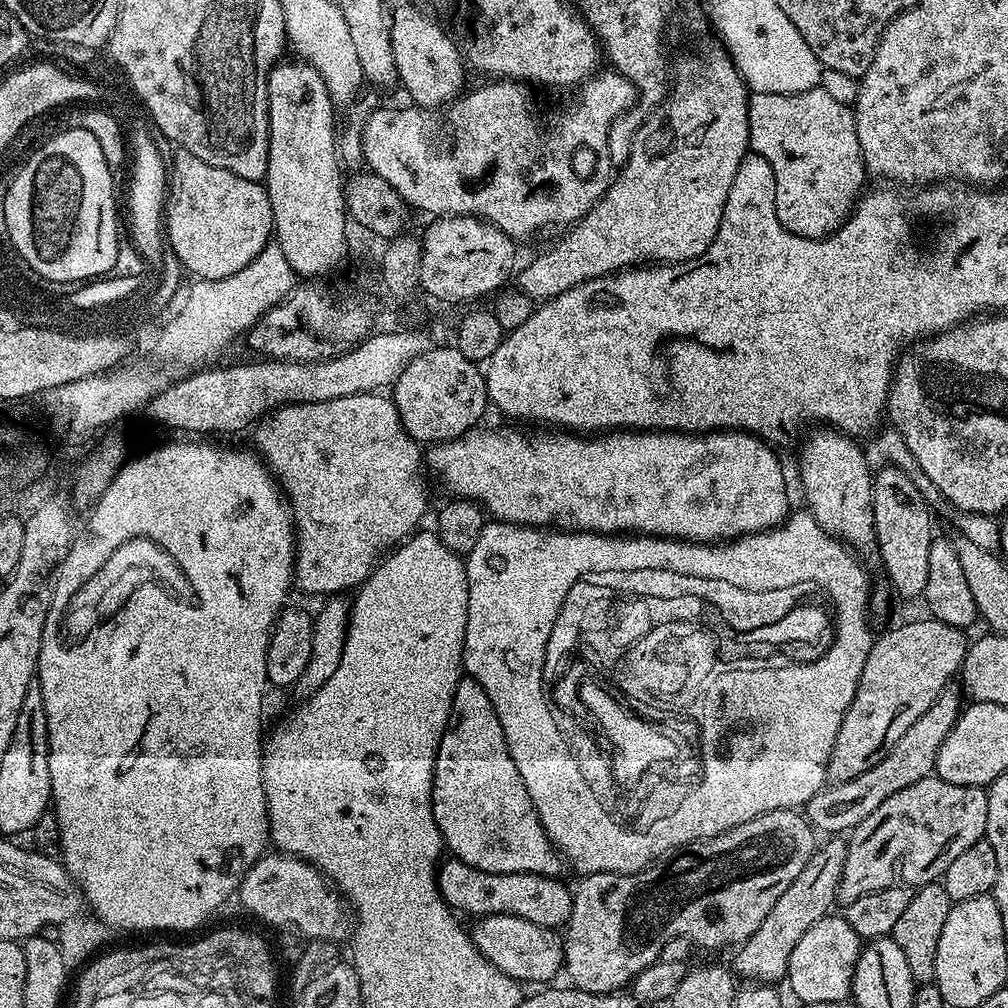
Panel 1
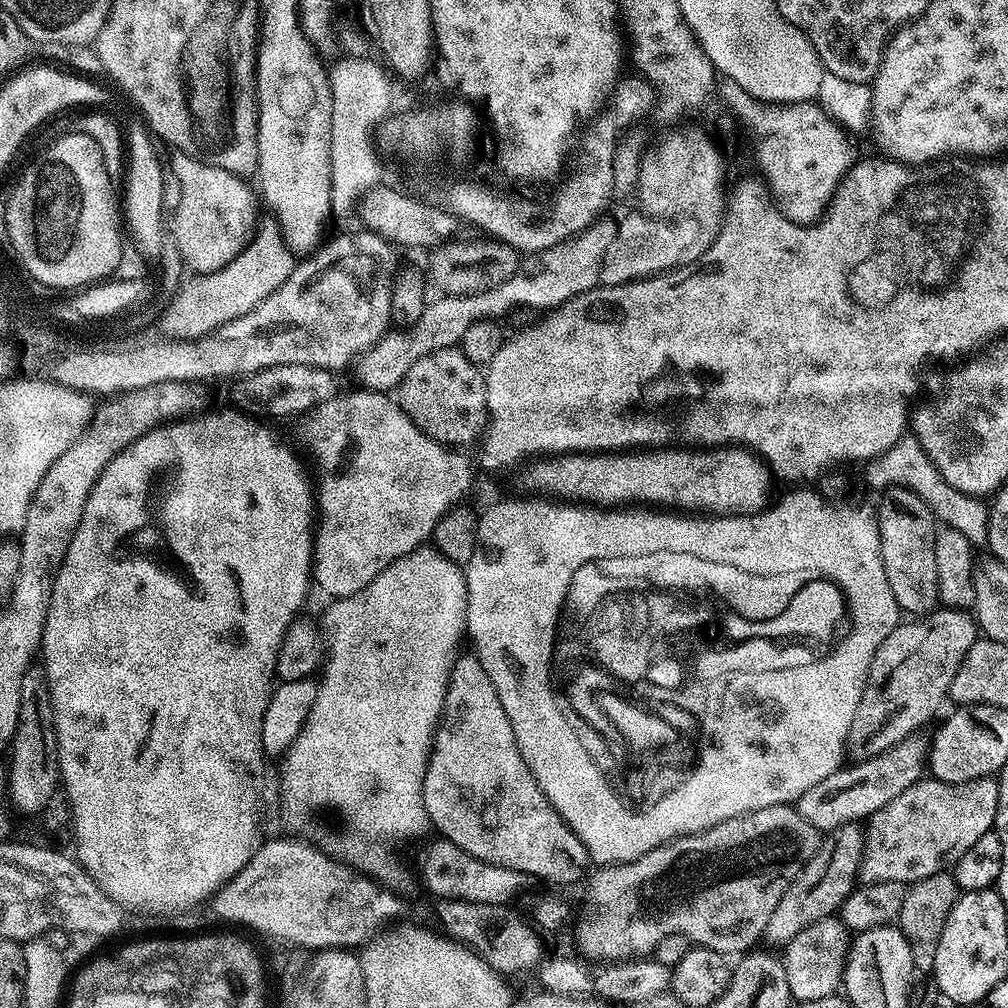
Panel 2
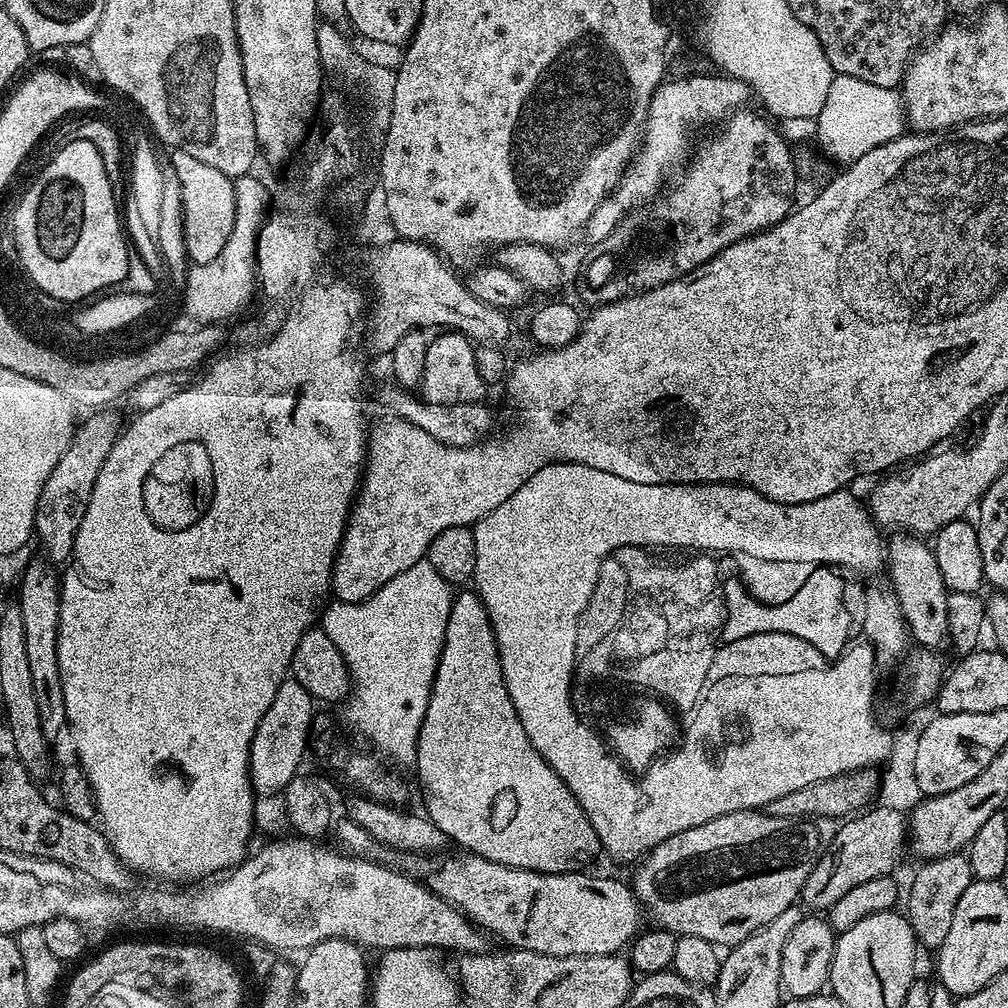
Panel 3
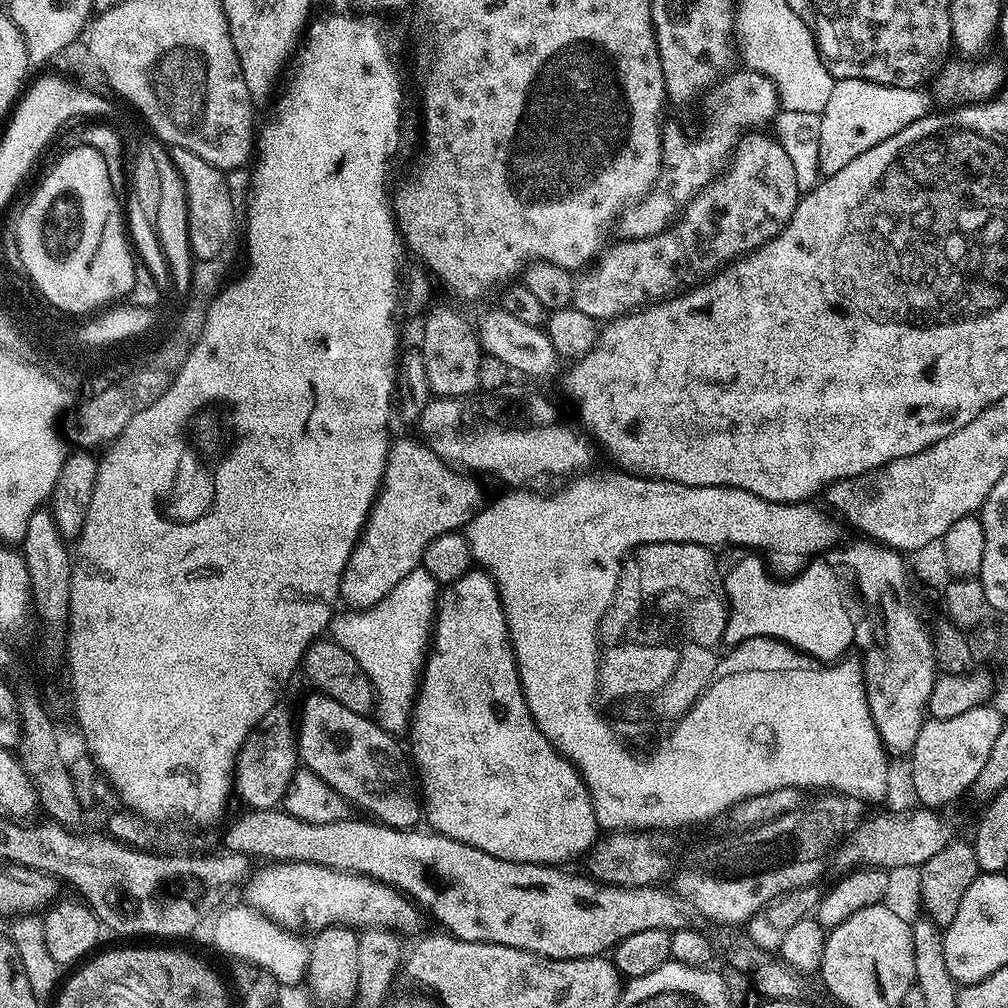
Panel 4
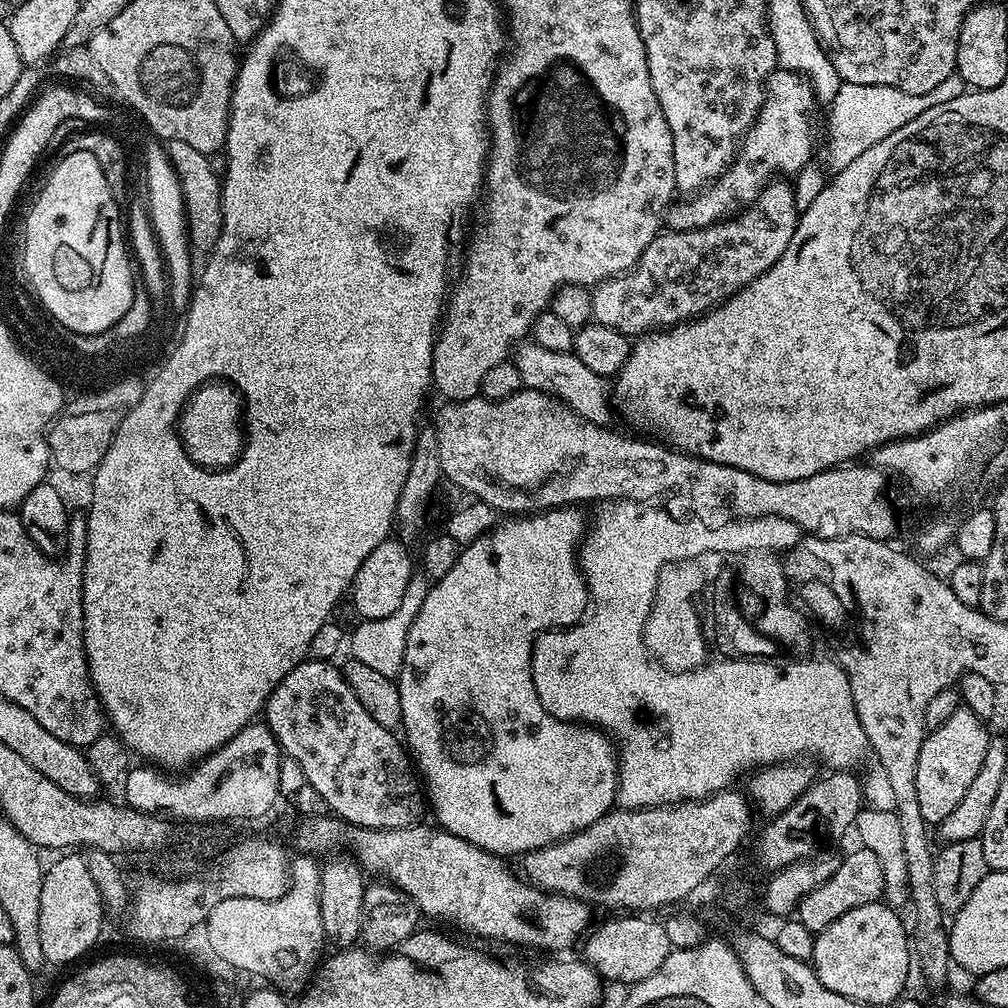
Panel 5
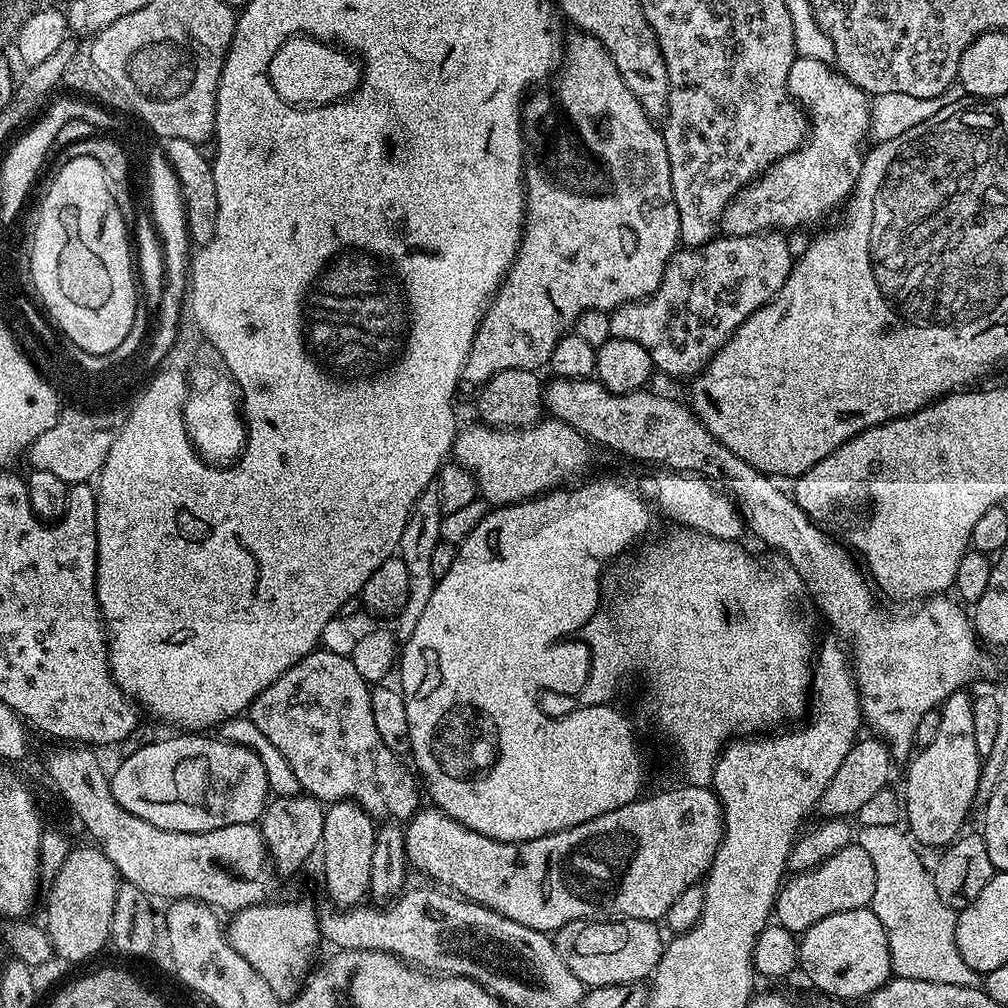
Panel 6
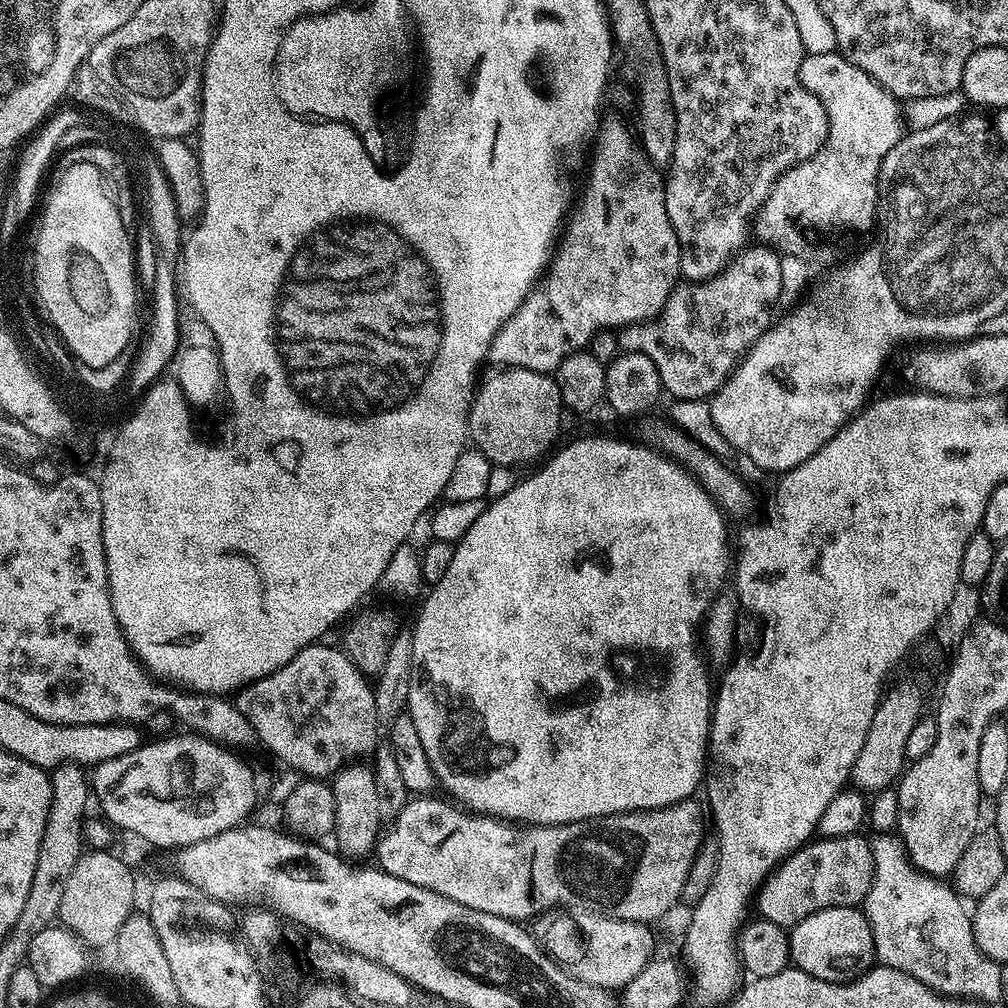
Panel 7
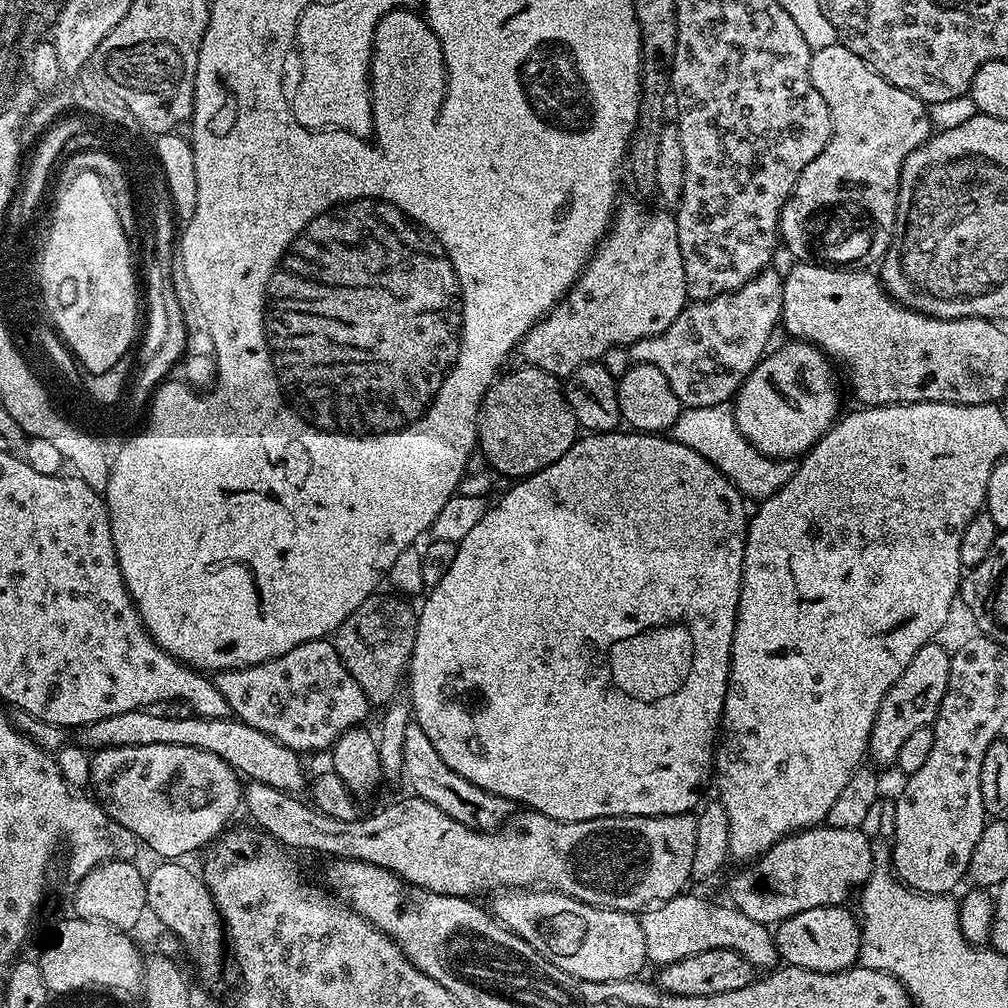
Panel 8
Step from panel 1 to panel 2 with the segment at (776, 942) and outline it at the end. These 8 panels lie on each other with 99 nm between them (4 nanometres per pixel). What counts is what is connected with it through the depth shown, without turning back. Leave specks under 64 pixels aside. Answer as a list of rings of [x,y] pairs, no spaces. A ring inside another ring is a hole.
[[[855,823],[838,826],[821,839],[820,848],[814,858],[810,858],[798,878],[790,882],[786,894],[782,894],[782,902],[778,902],[777,909],[770,916],[767,939],[787,942],[806,930],[806,926],[839,913],[842,902],[846,902],[853,888],[857,887],[860,863],[864,858],[865,837],[865,829]]]

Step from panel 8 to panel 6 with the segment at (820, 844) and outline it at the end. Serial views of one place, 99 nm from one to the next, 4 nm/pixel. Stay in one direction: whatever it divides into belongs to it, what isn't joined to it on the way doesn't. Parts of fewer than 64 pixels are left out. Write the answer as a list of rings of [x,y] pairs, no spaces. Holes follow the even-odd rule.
[[[857,842],[846,845],[838,854],[826,858],[808,872],[789,875],[776,895],[775,919],[786,930],[802,934],[814,922],[830,918],[830,914],[842,914],[842,910],[858,910],[871,905],[874,898],[875,868],[870,855]]]

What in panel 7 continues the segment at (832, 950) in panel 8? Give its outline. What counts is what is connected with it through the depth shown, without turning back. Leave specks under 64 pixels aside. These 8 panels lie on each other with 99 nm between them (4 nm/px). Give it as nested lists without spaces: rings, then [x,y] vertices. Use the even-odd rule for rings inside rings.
[[[859,907],[827,908],[802,918],[790,930],[791,963],[814,978],[831,984],[848,984],[873,967],[875,952],[870,922]]]

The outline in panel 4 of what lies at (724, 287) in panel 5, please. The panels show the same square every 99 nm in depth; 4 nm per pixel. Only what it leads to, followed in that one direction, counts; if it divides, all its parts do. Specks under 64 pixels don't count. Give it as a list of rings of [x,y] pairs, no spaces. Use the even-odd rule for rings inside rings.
[[[764,134],[747,135],[738,143],[723,175],[713,179],[702,198],[693,200],[684,208],[679,220],[671,228],[662,234],[625,239],[624,244],[609,247],[591,267],[581,271],[575,277],[571,307],[588,314],[597,322],[617,320],[619,316],[638,312],[649,304],[661,304],[700,284],[707,284],[732,261],[755,252],[765,242],[775,238],[790,222],[802,193],[798,190],[789,155],[776,139],[771,135],[765,137]]]

